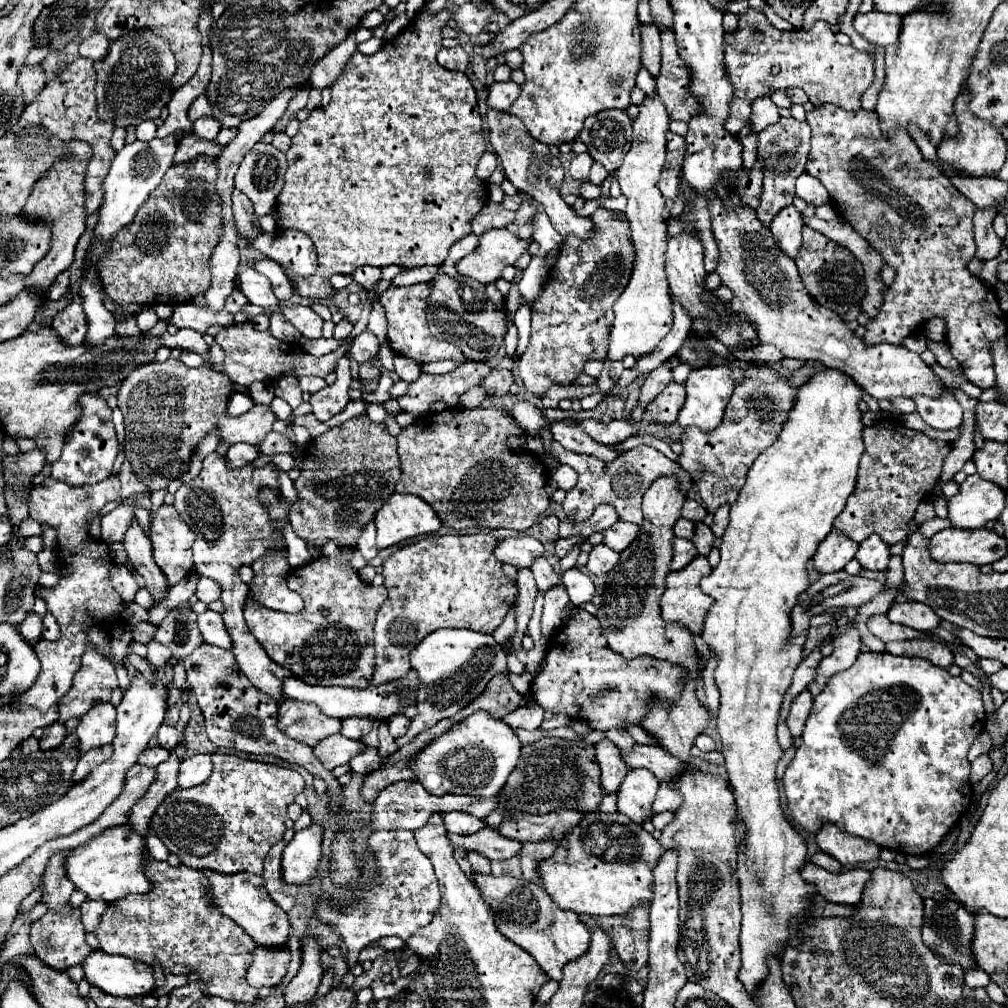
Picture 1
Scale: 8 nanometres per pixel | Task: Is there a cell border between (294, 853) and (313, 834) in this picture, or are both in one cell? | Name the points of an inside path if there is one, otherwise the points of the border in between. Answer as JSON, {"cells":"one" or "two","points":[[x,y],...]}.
{"cells":"one","points":[[303,844]]}

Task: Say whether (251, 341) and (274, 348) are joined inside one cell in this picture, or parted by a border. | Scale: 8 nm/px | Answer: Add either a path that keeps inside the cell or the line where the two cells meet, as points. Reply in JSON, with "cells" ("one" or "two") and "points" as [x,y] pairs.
{"cells":"one","points":[[264,340]]}

